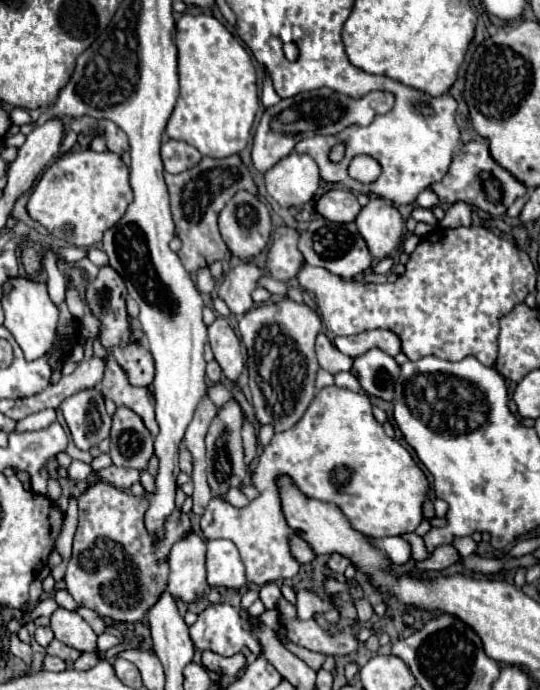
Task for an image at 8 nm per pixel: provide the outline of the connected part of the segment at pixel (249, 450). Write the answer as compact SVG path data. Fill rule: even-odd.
M244 422L244 428L242 428L242 442L244 448L244 462L247 466L250 466L250 462L254 460L256 456L256 434L254 434L254 428L250 422Z

